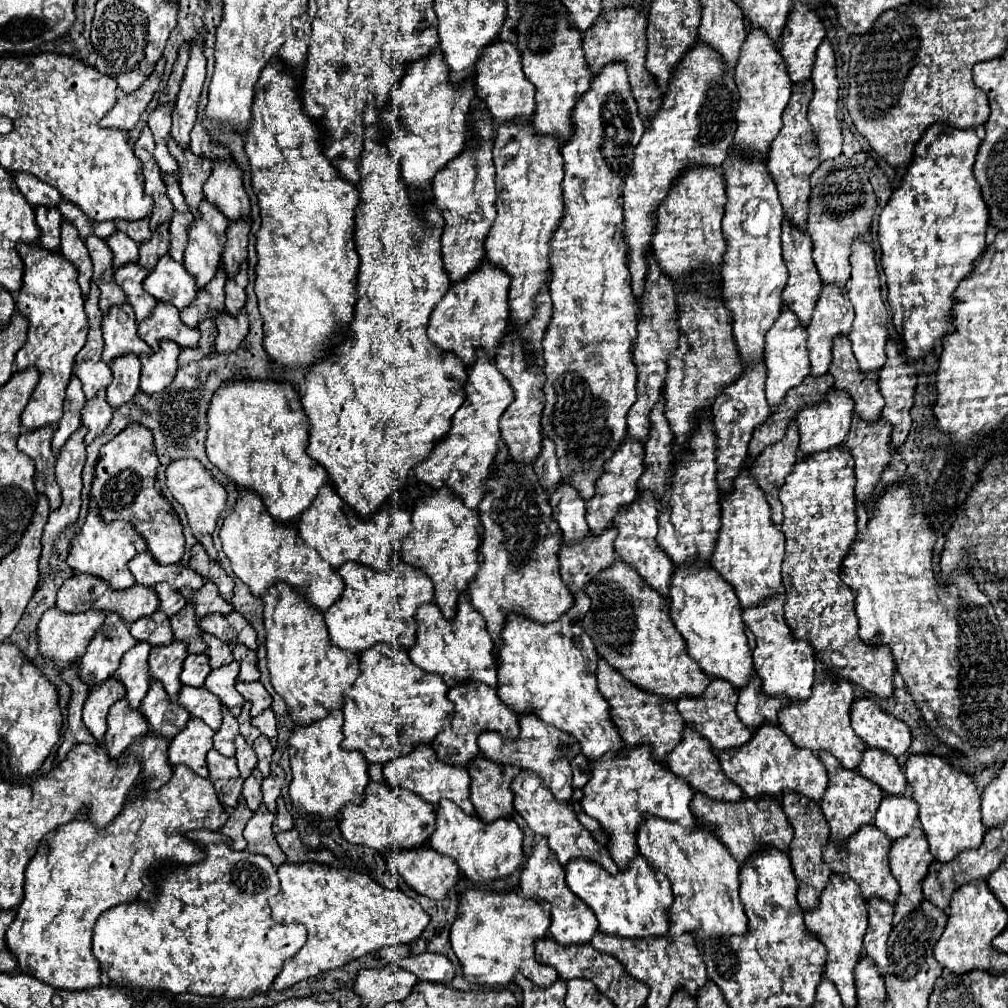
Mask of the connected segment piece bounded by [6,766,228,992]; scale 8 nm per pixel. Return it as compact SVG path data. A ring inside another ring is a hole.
M176 766L172 778L160 790L134 790L130 794L130 802L106 830L100 832L86 818L76 818L50 832L26 868L24 900L16 910L14 922L6 930L8 952L18 960L20 972L30 974L56 990L80 992L102 986L100 968L92 954L94 924L100 914L108 908L134 900L154 902L158 892L156 880L164 866L190 866L204 860L206 856L204 848L188 838L188 832L220 830L226 820L228 814L220 804L212 782L208 778L196 776L190 768Z

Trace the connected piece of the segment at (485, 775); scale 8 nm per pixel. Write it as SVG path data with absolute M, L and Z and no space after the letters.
M476 756L466 766L472 778L470 782L470 802L476 814L484 822L494 822L498 818L512 818L514 814L514 792L512 780L520 774L516 766L502 766Z

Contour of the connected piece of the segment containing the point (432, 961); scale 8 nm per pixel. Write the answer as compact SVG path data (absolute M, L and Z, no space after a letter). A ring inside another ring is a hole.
M424 952L418 956L408 956L408 958L402 958L398 966L412 972L418 980L424 980L424 982L450 984L454 978L454 964L442 954Z

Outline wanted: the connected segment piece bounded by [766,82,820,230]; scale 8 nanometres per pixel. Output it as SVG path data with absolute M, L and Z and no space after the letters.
M806 82L804 86L794 86L792 90L792 98L784 110L782 116L782 130L778 132L778 136L774 138L772 146L770 146L770 154L766 160L766 168L768 174L772 176L780 202L784 206L784 214L786 218L792 222L794 228L804 230L806 228L806 216L808 216L808 196L810 196L810 174L820 166L818 160L818 150L814 146L814 136L812 136L812 128L806 120L806 110L808 104L812 100L812 84Z

